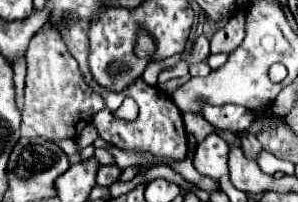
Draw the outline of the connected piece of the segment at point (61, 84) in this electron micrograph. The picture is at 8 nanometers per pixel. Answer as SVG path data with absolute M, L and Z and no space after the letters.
M47 26L31 38L27 54L27 76L25 76L25 104L21 110L23 124L31 126L39 136L49 140L77 138L81 130L91 124L91 118L103 108L103 98L83 82L75 58L69 54L61 34Z

